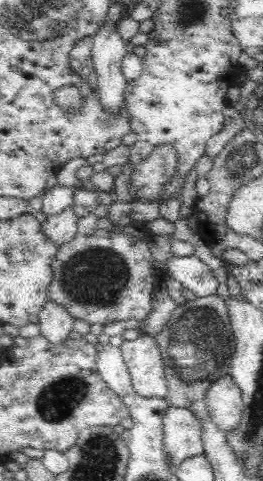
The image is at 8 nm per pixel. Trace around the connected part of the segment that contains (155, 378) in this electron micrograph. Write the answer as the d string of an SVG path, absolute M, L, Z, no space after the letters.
M142 333L132 341L123 341L120 351L135 392L148 399L164 398L167 392L167 379L155 337Z

